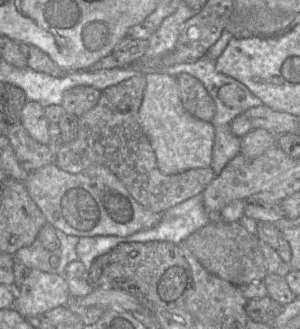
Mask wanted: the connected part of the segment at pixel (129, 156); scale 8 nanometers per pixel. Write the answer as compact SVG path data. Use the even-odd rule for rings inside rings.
M140 75L101 91L97 104L79 117L76 138L62 146L55 156L55 163L61 170L71 174L90 166L103 165L116 175L138 203L150 211L163 213L202 194L216 175L211 166L172 175L160 171L150 140L139 123L145 87L145 75Z

